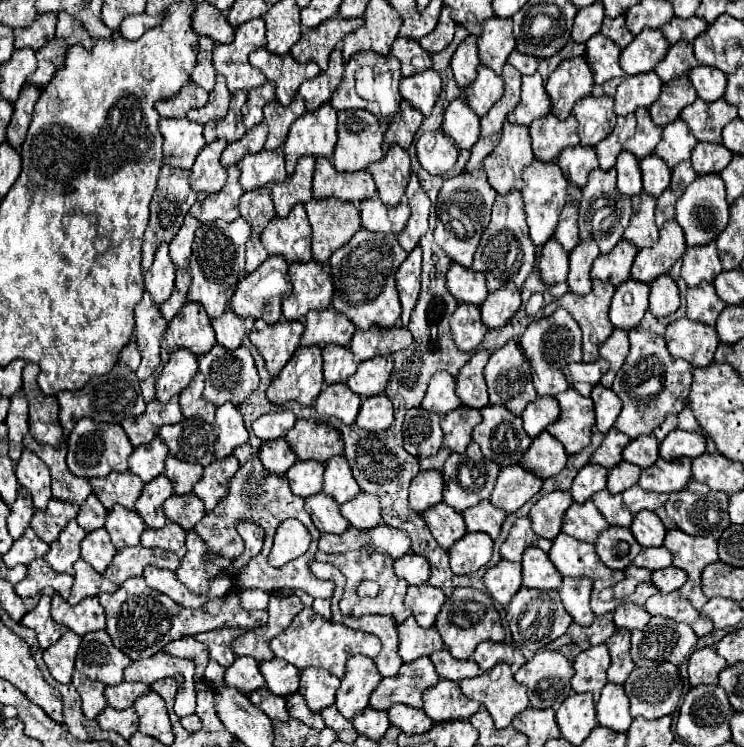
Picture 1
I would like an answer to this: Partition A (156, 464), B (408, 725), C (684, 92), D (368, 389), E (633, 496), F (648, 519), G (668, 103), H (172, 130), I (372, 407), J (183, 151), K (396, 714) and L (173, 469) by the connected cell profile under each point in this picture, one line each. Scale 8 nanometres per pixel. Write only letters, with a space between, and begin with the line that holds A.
A
B K
C G
D
E
F
H J
I
L

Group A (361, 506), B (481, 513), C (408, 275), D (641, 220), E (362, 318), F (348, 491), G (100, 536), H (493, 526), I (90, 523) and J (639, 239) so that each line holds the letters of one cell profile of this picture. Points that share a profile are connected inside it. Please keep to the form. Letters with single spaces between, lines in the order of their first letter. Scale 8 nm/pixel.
A
B H
C
D J
E
F
G
I

